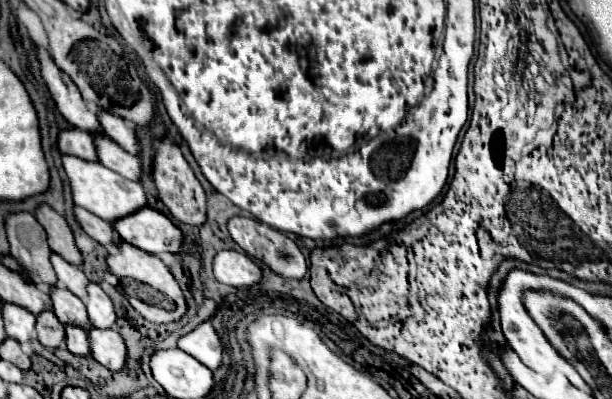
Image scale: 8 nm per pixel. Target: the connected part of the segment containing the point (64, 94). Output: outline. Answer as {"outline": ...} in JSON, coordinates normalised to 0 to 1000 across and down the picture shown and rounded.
{"outline":[[[67,120],[64,145],[70,201],[77,206],[96,281],[129,326],[139,326],[145,336],[172,336],[168,316],[162,311],[162,296],[145,266],[139,266],[136,246],[129,241],[129,226],[123,221],[123,211],[116,211],[116,195],[103,175],[96,175],[83,150],[83,140]]]}

